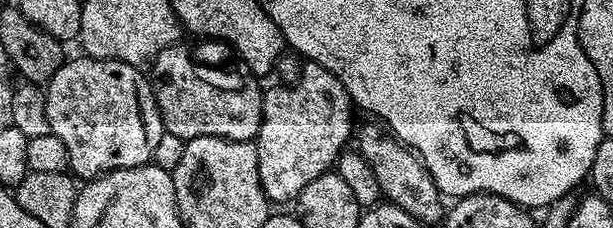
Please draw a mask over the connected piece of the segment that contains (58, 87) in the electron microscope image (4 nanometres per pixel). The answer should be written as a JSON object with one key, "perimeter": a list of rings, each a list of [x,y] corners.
{"perimeter":[[[79,55],[76,61],[71,61],[71,59],[64,60],[61,68],[51,76],[50,81],[46,82],[45,92],[47,95],[49,127],[51,128],[51,133],[57,135],[57,139],[61,139],[61,143],[65,143],[65,147],[69,151],[70,172],[76,178],[90,179],[92,177],[100,177],[102,173],[112,173],[118,169],[128,169],[129,167],[141,167],[142,165],[152,164],[151,156],[153,155],[153,147],[157,147],[157,143],[161,140],[161,135],[165,130],[163,128],[163,120],[159,114],[159,108],[155,102],[155,96],[151,93],[151,82],[144,74],[142,77],[139,73],[142,72],[136,66],[129,63],[121,63],[120,61],[113,60],[98,61],[96,57]]]}

